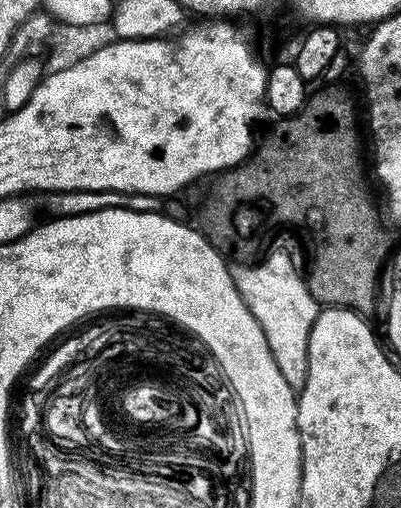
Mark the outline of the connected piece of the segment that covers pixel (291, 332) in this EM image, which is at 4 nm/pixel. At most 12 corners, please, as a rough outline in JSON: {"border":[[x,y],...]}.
{"border":[[289,249],[233,282],[295,392],[319,305]]}

